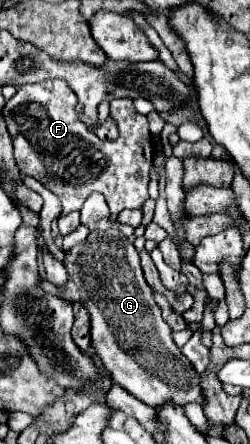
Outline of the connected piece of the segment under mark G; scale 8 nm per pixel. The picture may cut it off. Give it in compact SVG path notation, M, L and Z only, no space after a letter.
M108 230L104 234L92 232L84 242L74 246L66 254L64 266L68 270L68 288L60 294L60 298L66 298L68 302L82 302L88 308L92 320L94 352L102 358L104 368L108 370L108 374L118 386L128 390L132 396L136 396L150 408L160 408L166 402L180 404L180 406L186 406L188 402L196 402L196 404L204 402L200 374L192 368L190 360L174 344L172 330L162 320L160 308L152 298L152 290L142 276L138 252L128 242L126 236L122 236L118 230Z

